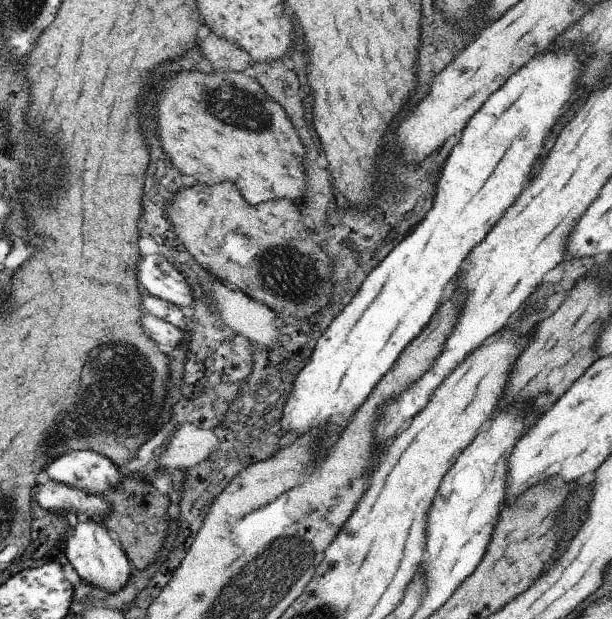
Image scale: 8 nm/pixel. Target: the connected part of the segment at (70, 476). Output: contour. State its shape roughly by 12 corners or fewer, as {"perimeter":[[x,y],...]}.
{"perimeter":[[93,450],[55,458],[44,478],[110,493],[123,481],[119,468]]}

